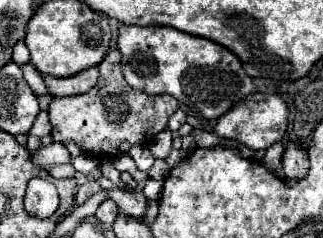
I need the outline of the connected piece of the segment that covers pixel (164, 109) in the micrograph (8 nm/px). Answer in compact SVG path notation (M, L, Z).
M112 49L108 57L98 65L100 81L84 95L74 97L52 97L48 107L52 141L76 143L80 151L94 153L100 159L114 159L126 155L132 145L150 143L160 131L166 129L170 115L178 109L178 101L170 95L146 95L132 89L120 69L120 53Z

